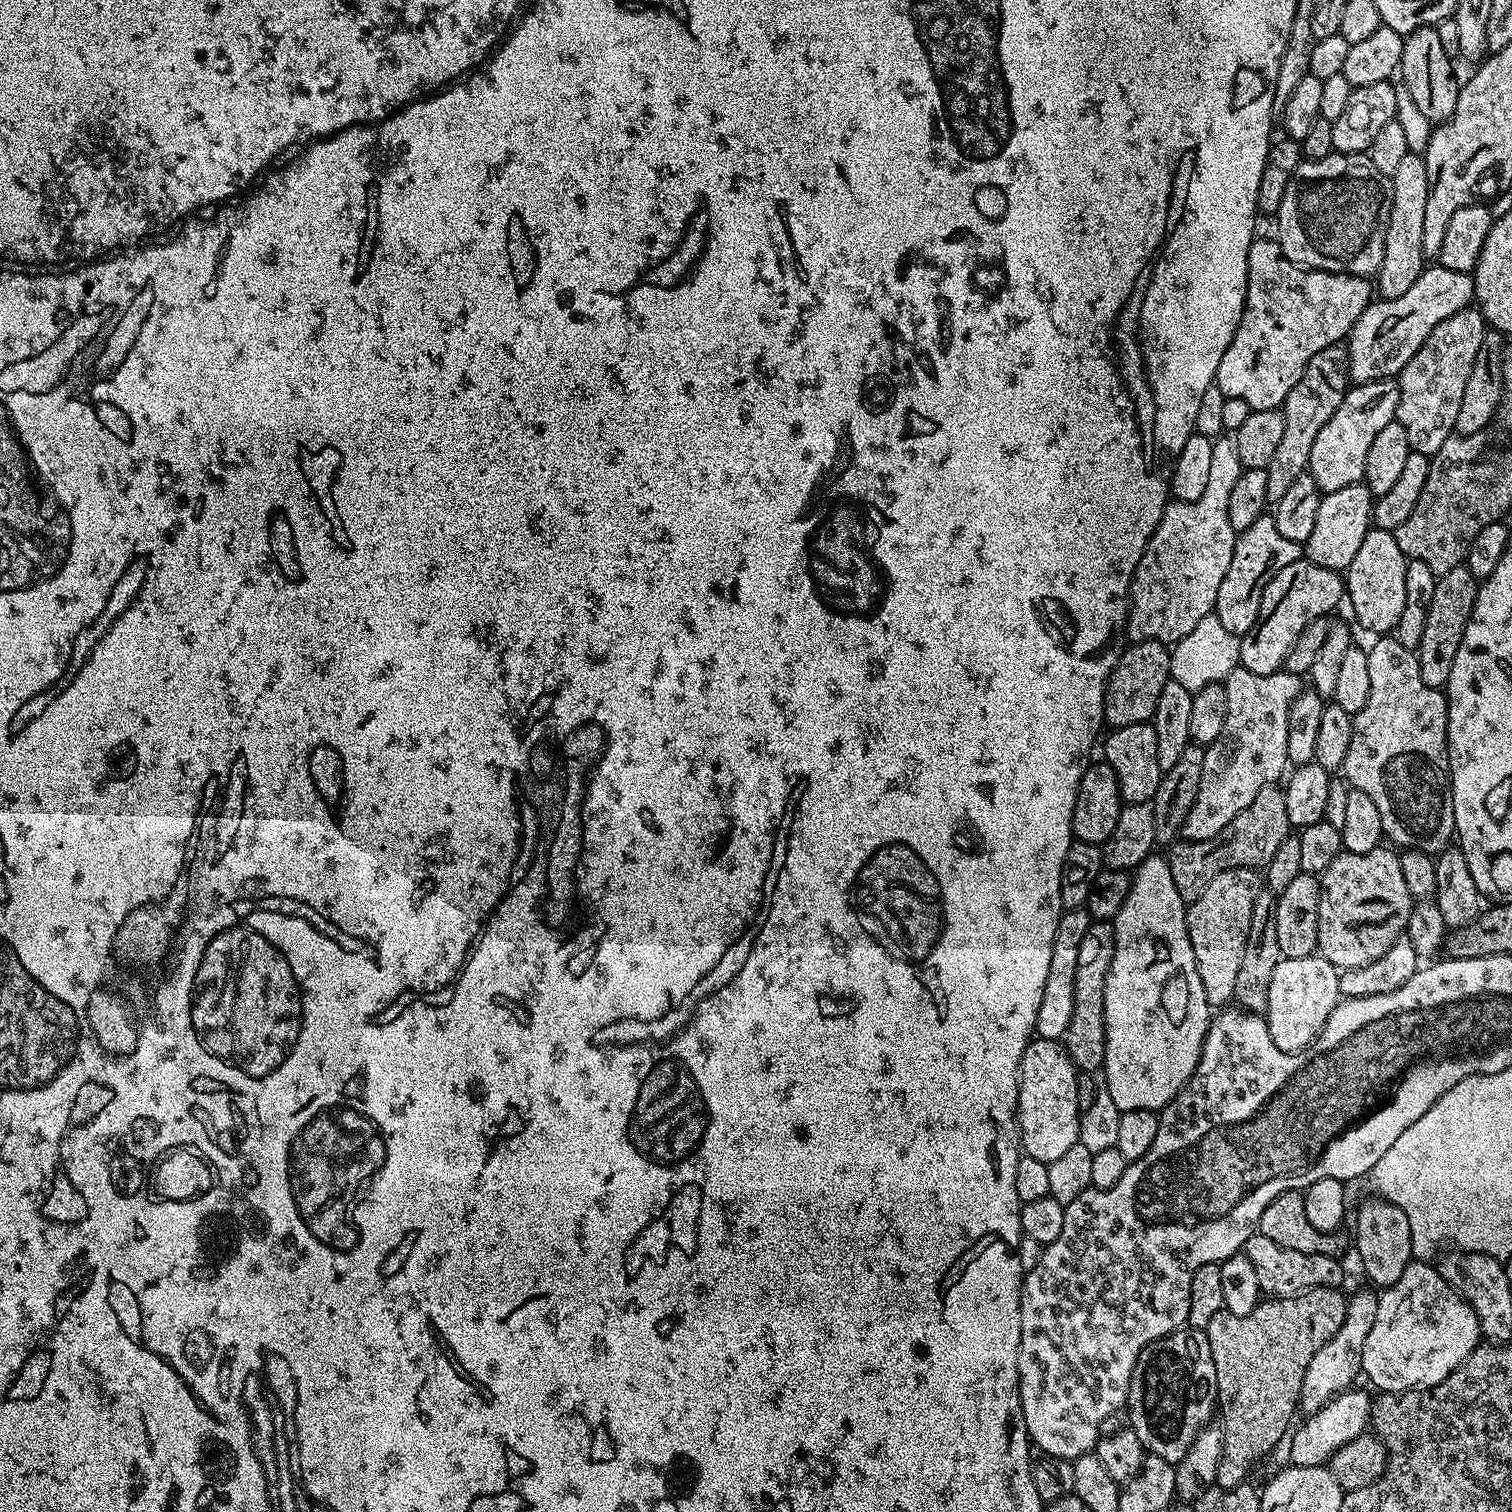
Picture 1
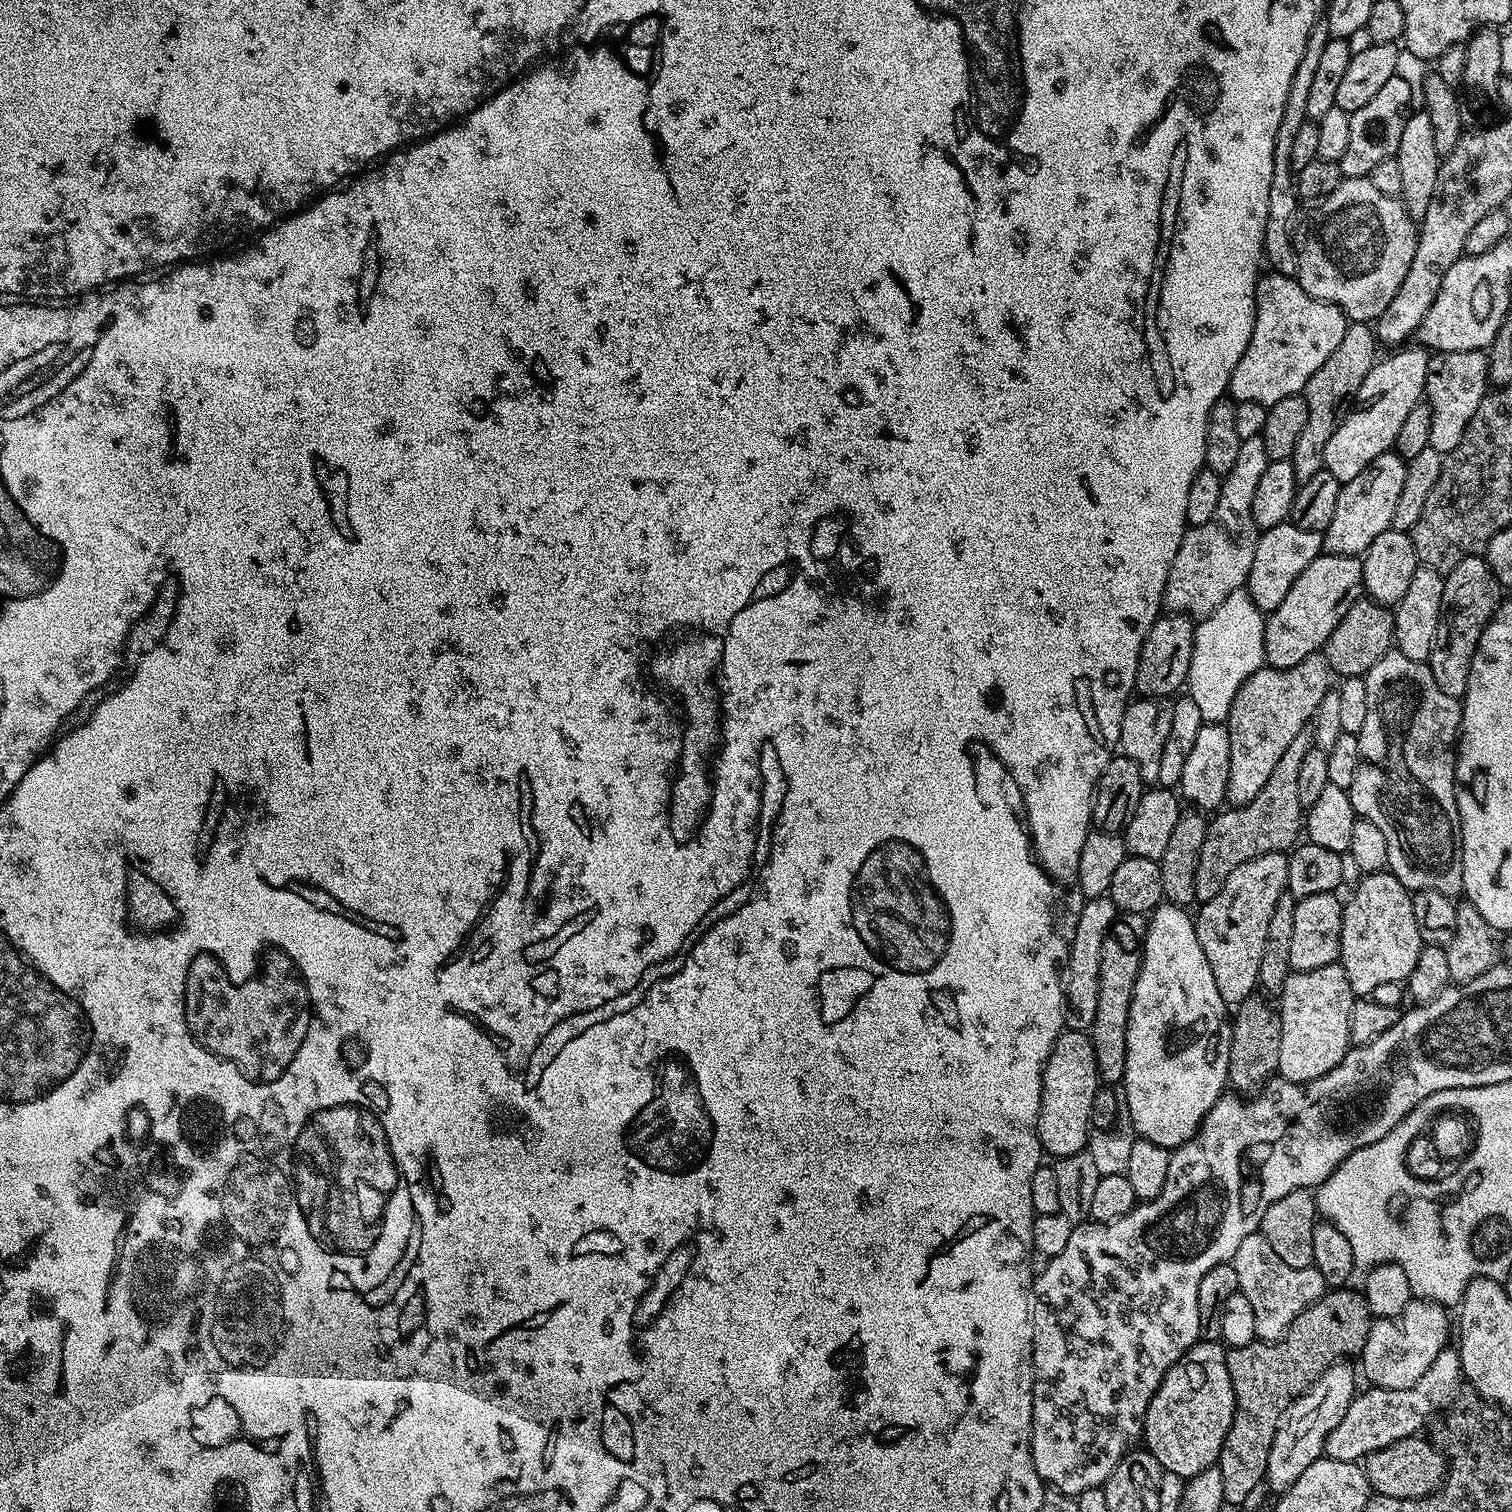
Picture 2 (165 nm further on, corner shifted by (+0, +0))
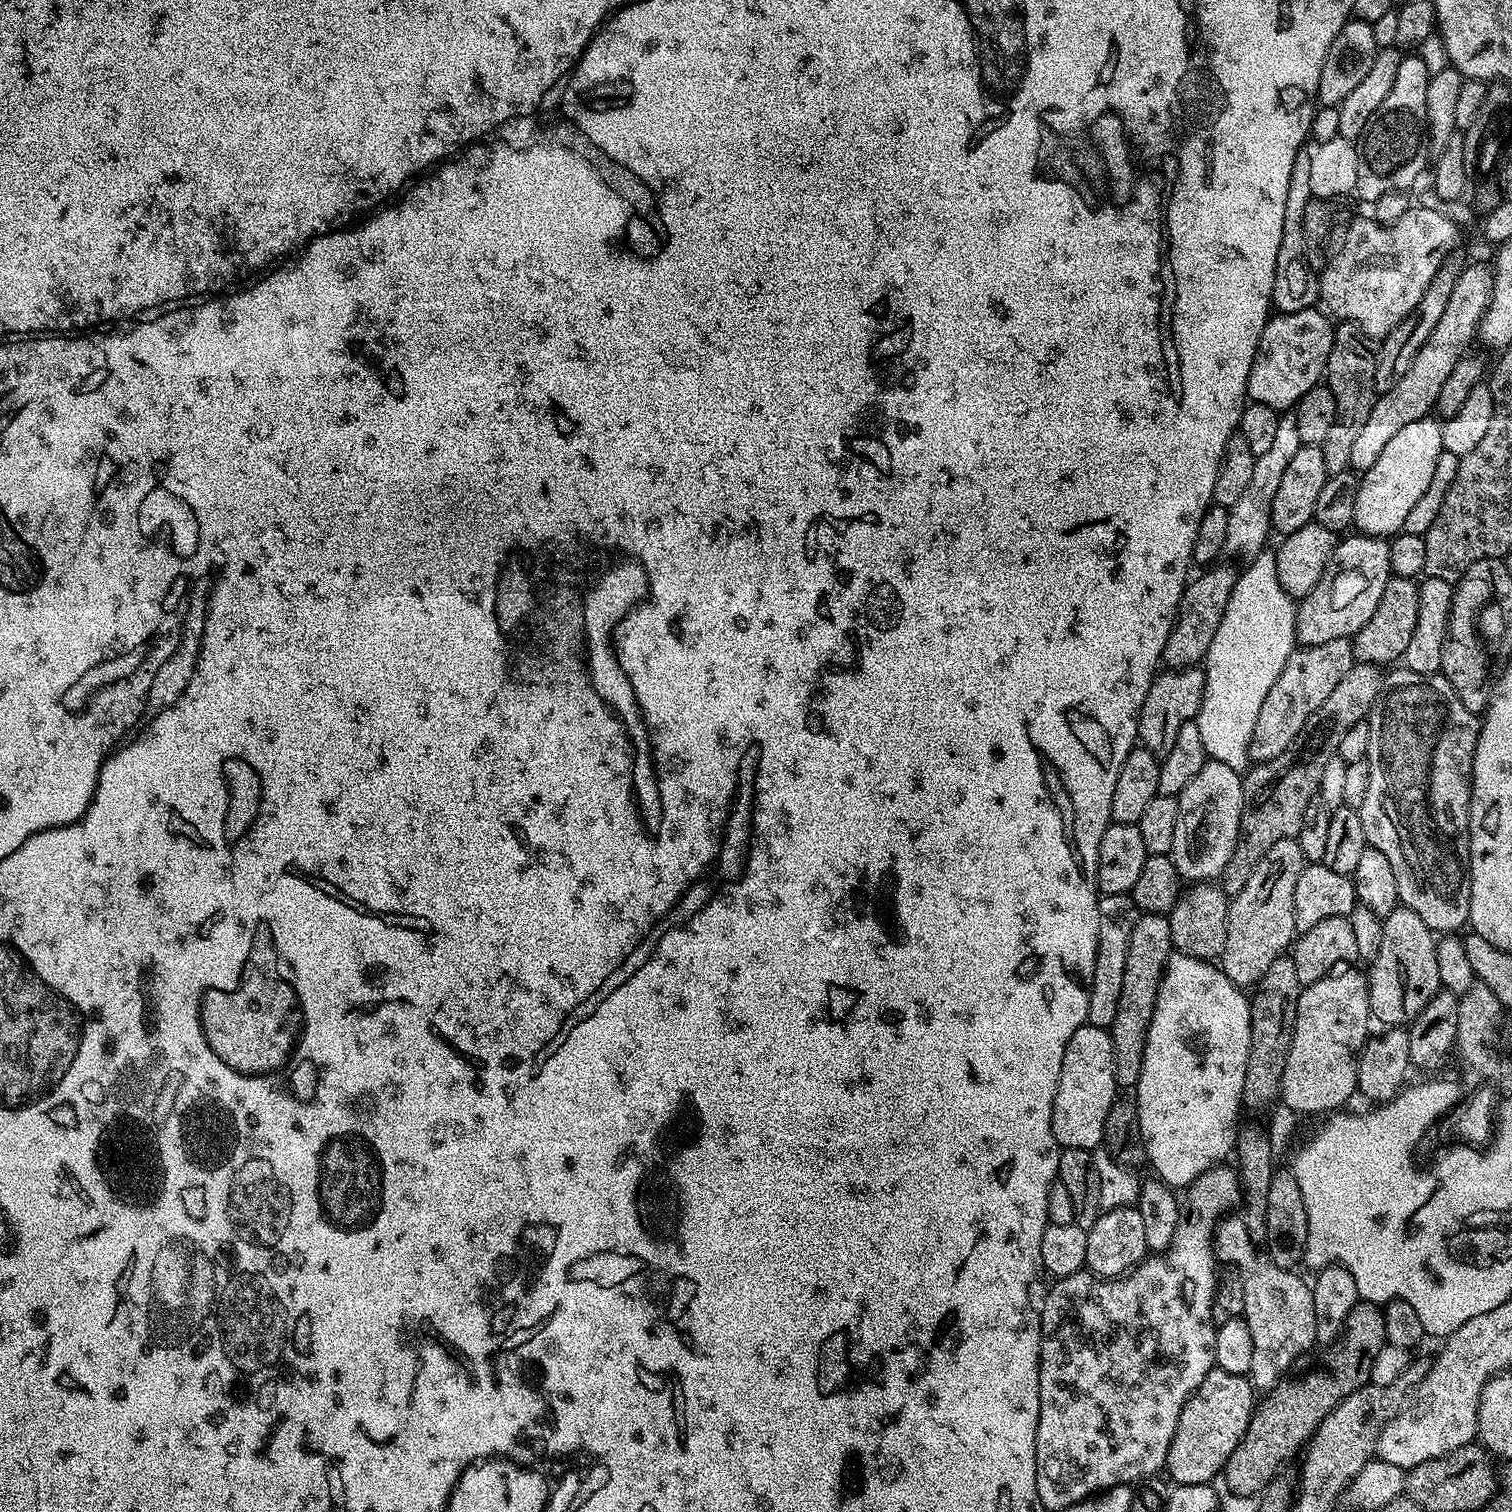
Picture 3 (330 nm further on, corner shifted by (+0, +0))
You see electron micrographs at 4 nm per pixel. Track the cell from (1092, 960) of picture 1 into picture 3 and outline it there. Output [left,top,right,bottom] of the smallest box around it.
[1110,912,1173,1089]

